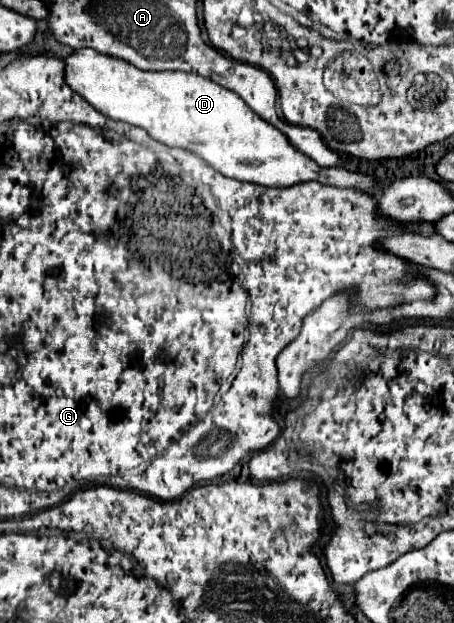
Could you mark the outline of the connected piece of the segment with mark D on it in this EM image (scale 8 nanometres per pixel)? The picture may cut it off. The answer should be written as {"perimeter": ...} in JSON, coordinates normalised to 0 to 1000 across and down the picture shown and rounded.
{"perimeter":[[[185,77],[185,80],[163,80],[163,87],[145,93],[145,132],[163,148],[172,148],[185,161],[194,161],[229,186],[317,205],[330,215],[330,222],[366,234],[423,244],[427,250],[445,254],[471,273],[480,273],[502,286],[520,286],[520,289],[537,289],[573,299],[608,299],[608,302],[630,302],[630,299],[648,299],[678,289],[696,289],[718,299],[784,302],[806,308],[833,299],[833,289],[815,279],[771,276],[749,266],[744,270],[700,266],[674,247],[652,244],[652,238],[639,234],[634,222],[626,222],[617,209],[599,205],[590,196],[564,186],[555,173],[546,173],[542,164],[533,164],[533,157],[524,157],[515,148],[502,148],[498,141],[489,141],[485,135],[449,122],[414,119],[414,116],[317,116],[264,93],[229,90],[211,80]]]}

